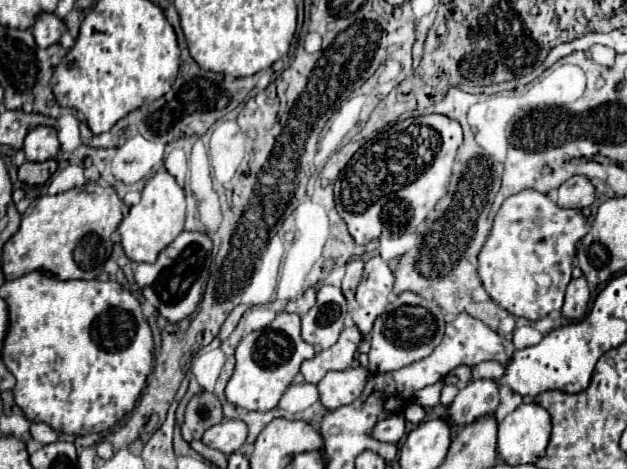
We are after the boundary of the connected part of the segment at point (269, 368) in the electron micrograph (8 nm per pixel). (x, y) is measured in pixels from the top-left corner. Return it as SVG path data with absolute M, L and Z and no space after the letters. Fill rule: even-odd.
M282 311L270 327L246 335L234 353L234 375L226 385L226 401L248 411L270 411L298 375L302 361L314 357L314 347L300 337L300 317Z

